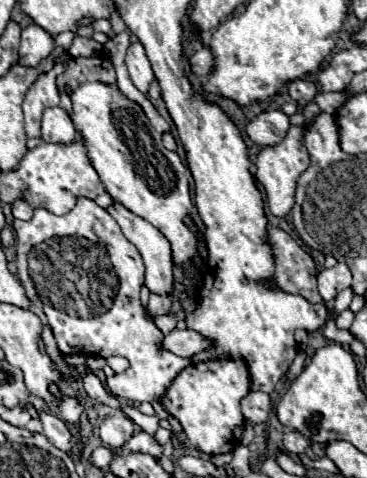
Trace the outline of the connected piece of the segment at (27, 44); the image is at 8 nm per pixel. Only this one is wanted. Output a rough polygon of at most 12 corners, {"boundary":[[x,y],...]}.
{"boundary":[[29,24],[21,32],[19,64],[35,68],[53,50],[53,38]]}

